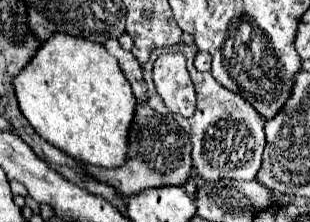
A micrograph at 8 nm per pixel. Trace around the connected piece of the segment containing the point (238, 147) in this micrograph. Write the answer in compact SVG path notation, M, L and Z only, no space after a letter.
M174 45L168 49L156 49L152 51L148 63L142 67L144 69L144 79L148 88L147 103L158 113L167 114L169 110L162 103L160 96L156 93L154 85L152 85L152 65L156 61L156 57L164 51L180 51L186 55L188 59L188 71L190 77L194 81L196 87L196 97L198 97L198 105L196 105L196 113L188 119L178 117L178 125L190 135L190 143L192 143L192 167L194 173L198 177L204 177L206 181L214 181L214 179L238 179L238 181L252 181L256 179L258 171L260 171L260 163L262 163L262 151L264 151L264 143L266 143L266 135L264 135L264 117L240 95L236 95L234 91L228 91L226 87L222 87L210 71L200 73L194 67L194 57L198 53L198 47L192 45Z

